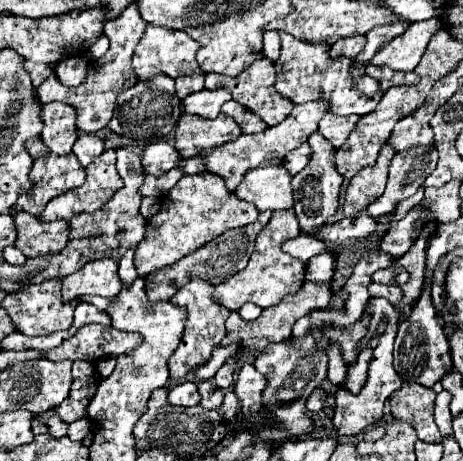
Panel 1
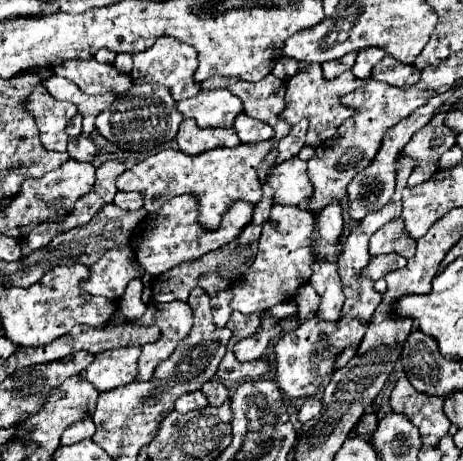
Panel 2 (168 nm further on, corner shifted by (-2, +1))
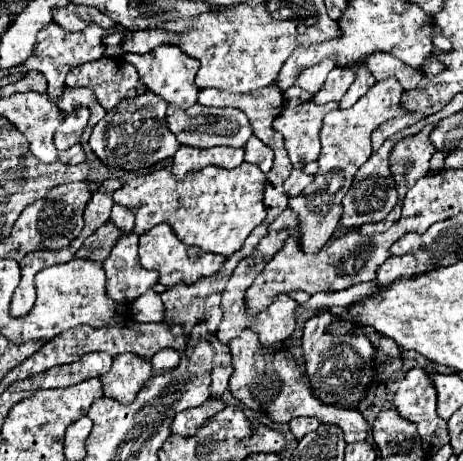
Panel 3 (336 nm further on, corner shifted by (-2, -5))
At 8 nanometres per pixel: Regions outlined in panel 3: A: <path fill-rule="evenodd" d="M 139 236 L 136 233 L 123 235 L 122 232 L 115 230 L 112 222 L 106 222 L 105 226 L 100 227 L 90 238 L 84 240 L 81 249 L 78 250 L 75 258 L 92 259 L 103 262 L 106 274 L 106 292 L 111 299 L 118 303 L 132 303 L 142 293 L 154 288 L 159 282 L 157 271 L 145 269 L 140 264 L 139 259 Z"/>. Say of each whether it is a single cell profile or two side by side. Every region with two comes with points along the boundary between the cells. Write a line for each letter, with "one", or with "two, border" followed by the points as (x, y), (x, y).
A: two, border (122, 235), (115, 241), (109, 251), (109, 255), (102, 261)

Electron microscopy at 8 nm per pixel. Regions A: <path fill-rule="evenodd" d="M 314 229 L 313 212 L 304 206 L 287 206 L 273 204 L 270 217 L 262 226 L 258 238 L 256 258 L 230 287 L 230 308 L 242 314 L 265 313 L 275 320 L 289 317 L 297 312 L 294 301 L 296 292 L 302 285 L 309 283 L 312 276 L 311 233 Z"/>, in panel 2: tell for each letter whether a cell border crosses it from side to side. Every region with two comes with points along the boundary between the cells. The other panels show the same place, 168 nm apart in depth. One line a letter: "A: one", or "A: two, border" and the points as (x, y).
A: two, border (293, 300), (275, 304), (263, 312)

